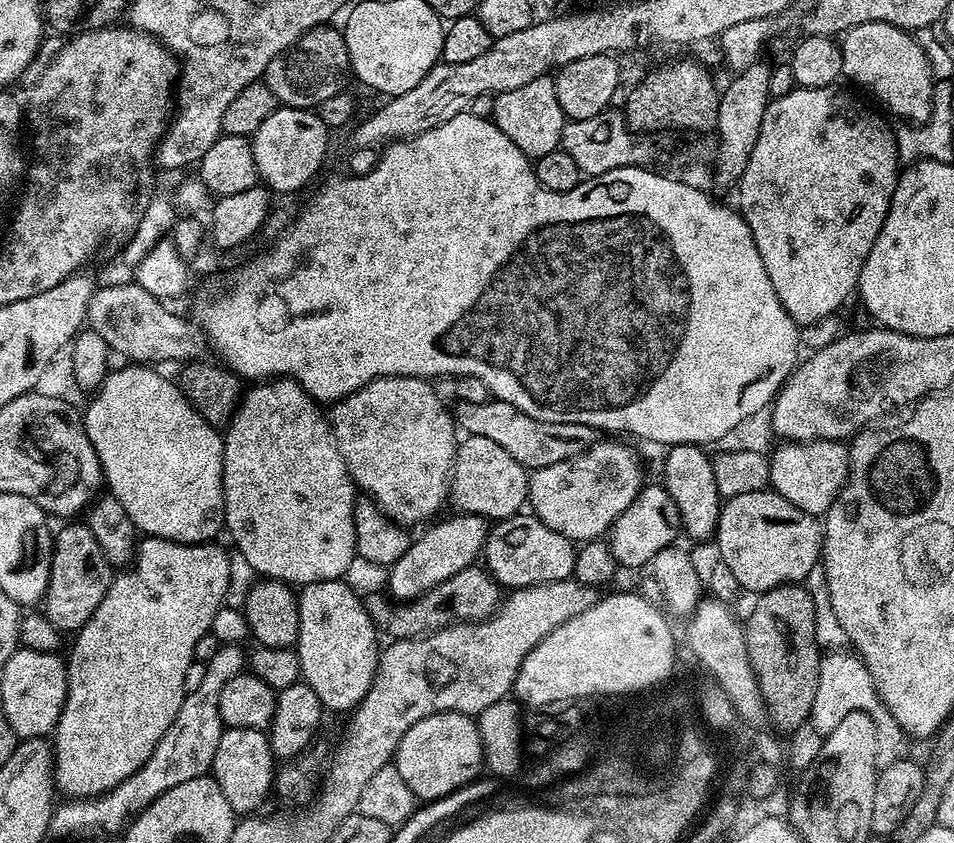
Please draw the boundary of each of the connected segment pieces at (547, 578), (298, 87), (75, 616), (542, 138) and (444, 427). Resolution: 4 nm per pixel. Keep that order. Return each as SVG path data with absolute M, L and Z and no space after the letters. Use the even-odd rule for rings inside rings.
M517 514L505 520L497 520L489 527L488 536L484 539L483 567L504 590L515 590L535 584L549 584L569 579L575 570L577 545L562 534L558 534L558 530L550 530L550 526L542 523L535 514L524 515Z
M321 26L302 34L294 46L290 46L270 66L266 66L263 83L274 90L274 98L286 108L319 109L326 98L345 91L347 80L350 80L350 54L346 50L343 31L336 26Z
M68 522L61 532L55 533L52 541L52 565L50 582L42 601L44 617L64 634L75 634L98 610L106 590L110 590L114 575L113 565L109 564L98 538L90 534L87 523Z
M551 75L534 78L534 82L526 82L526 86L518 86L518 90L506 90L496 96L494 110L490 117L492 123L522 150L522 154L535 158L542 154L550 154L560 148L562 130L566 117L562 106L558 106L558 93L554 90L554 79Z
M380 376L346 399L335 401L331 408L332 433L352 475L352 483L361 493L371 496L389 520L401 526L416 524L419 520L428 522L441 515L440 507L450 500L450 469L456 458L458 435L449 409L448 412L444 409L447 408L445 401L438 398L427 379Z

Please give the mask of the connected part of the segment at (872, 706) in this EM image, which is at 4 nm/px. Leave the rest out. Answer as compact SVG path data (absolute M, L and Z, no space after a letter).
M848 650L829 651L820 657L820 677L810 723L817 732L827 734L846 718L846 714L864 712L876 723L876 759L881 765L890 764L901 755L900 743L906 740L898 722L882 702L863 660Z

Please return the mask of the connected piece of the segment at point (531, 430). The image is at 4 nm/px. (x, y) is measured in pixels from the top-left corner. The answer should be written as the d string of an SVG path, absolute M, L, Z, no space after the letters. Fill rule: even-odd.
M490 399L486 402L459 402L454 408L454 420L469 436L478 438L494 438L514 462L523 468L535 470L554 466L554 462L562 462L582 454L595 444L598 439L597 429L574 422L538 422L538 418L530 418L530 414L522 414L518 406L510 406L505 400Z

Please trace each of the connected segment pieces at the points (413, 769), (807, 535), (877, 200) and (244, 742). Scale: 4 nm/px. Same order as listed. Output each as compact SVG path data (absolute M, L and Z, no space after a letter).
M439 712L422 718L422 722L414 722L414 726L410 726L410 730L406 730L406 734L402 734L398 742L394 763L398 774L402 774L406 786L410 786L417 801L440 800L444 796L449 796L454 790L464 788L477 779L485 767L484 747L480 741L475 719L467 712Z
M765 490L754 494L738 494L727 497L720 509L720 517L716 523L714 544L720 547L719 559L730 566L734 578L738 578L741 589L745 593L761 594L774 587L784 584L797 584L804 582L810 570L822 560L822 524L819 519L794 506L777 492Z
M840 86L830 88L795 87L790 94L782 94L769 99L766 114L762 114L762 130L758 134L758 142L754 142L754 150L750 150L750 162L746 162L746 170L738 181L740 188L740 204L738 211L743 216L746 226L750 226L750 234L754 238L754 246L758 246L758 254L762 254L762 266L766 266L766 274L770 274L770 286L774 286L774 294L778 294L778 302L790 314L790 318L798 326L816 324L836 312L848 300L848 295L857 291L862 274L862 266L882 230L882 222L886 222L886 214L890 210L892 195L902 171L902 161L898 154L895 131L876 112L868 112L868 108L860 100L855 100Z
M225 728L218 738L218 750L214 750L214 762L210 774L222 786L226 802L238 814L252 814L274 788L278 775L278 761L272 754L267 735L258 728Z

